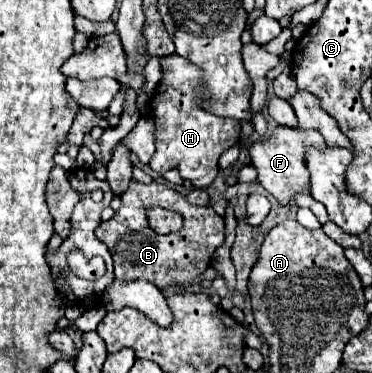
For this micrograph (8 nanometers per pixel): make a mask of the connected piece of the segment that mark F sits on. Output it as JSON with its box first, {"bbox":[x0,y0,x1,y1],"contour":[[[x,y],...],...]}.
{"bbox":[249,126,325,204],"contour":[[[275,126],[263,140],[251,144],[249,156],[251,156],[251,164],[255,166],[255,170],[259,174],[257,180],[281,204],[293,204],[293,196],[309,186],[307,166],[305,166],[305,148],[311,144],[321,148],[321,144],[325,144],[325,140],[315,130],[287,128],[287,126]]]}

